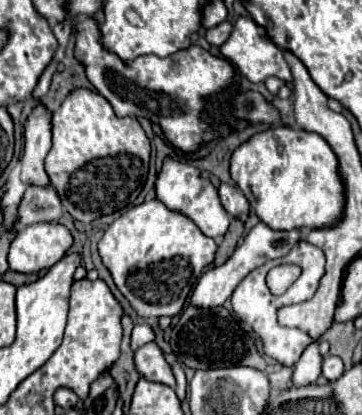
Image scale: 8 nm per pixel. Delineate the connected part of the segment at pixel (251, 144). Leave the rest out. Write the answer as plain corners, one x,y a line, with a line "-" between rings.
276,126
258,132
232,152
230,176
236,182
236,186
242,190
246,200
250,202
250,208
272,230
326,228
332,226
342,216
344,186
338,176
338,160
332,148
328,146
328,142
318,134
290,126

